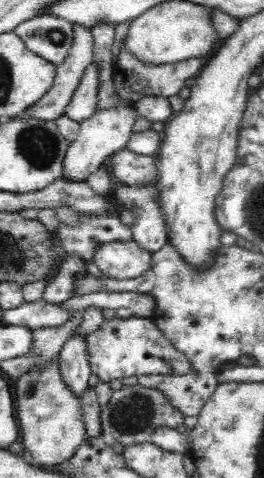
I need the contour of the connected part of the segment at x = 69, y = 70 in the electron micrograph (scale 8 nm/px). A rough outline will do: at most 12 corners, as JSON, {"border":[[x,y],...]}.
{"border":[[72,23],[74,39],[52,87],[21,117],[64,113],[93,61],[93,35]]}

